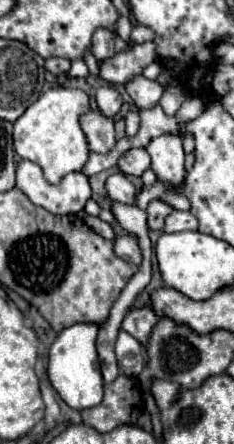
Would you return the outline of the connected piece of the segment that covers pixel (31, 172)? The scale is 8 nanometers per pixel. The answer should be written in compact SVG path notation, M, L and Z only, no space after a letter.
M26 159L16 165L16 187L34 205L44 207L54 215L74 215L82 211L92 195L86 175L68 173L58 185L52 185L44 179L40 167Z

